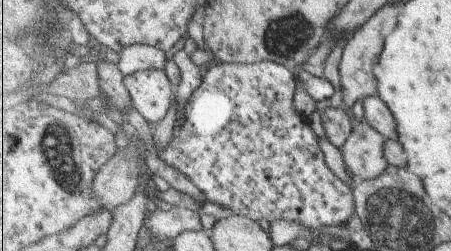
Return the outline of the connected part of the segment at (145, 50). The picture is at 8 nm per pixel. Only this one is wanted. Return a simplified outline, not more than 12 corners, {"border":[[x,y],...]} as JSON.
{"border":[[133,45],[119,54],[125,76],[164,70],[171,55],[159,47]]}

